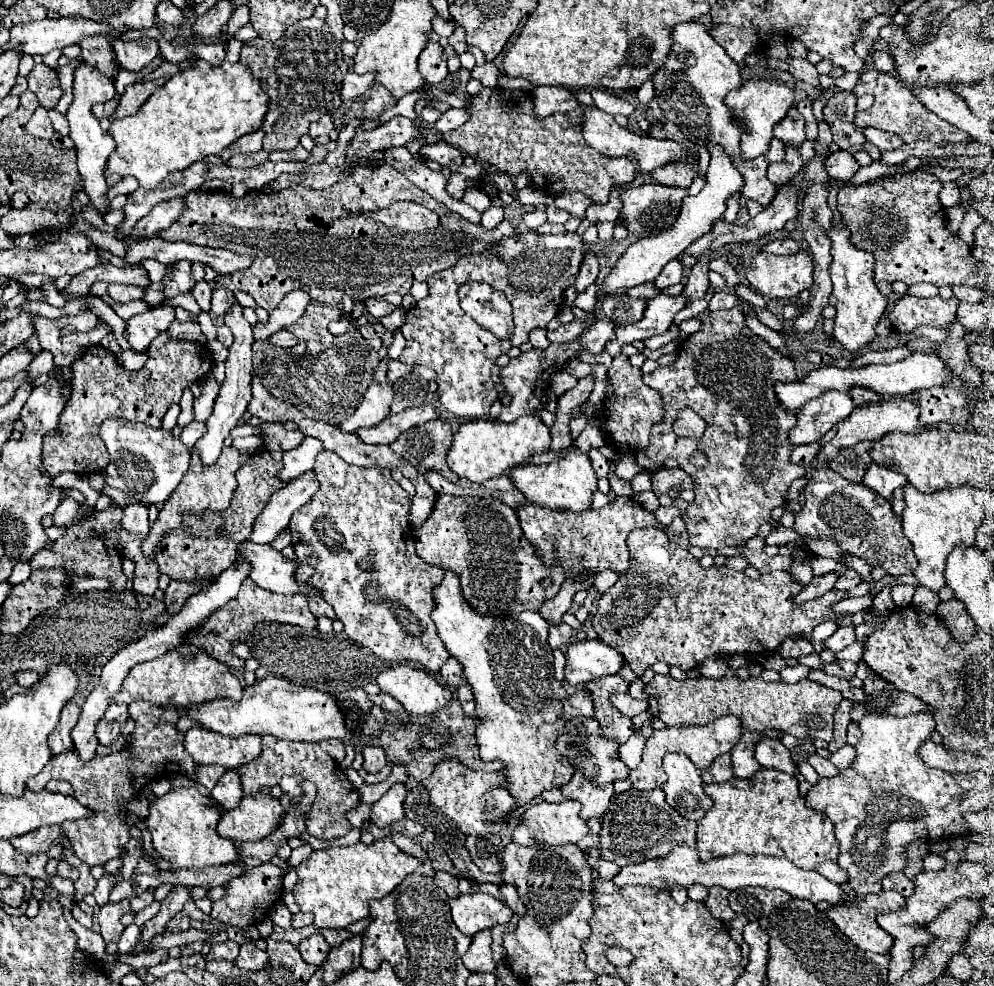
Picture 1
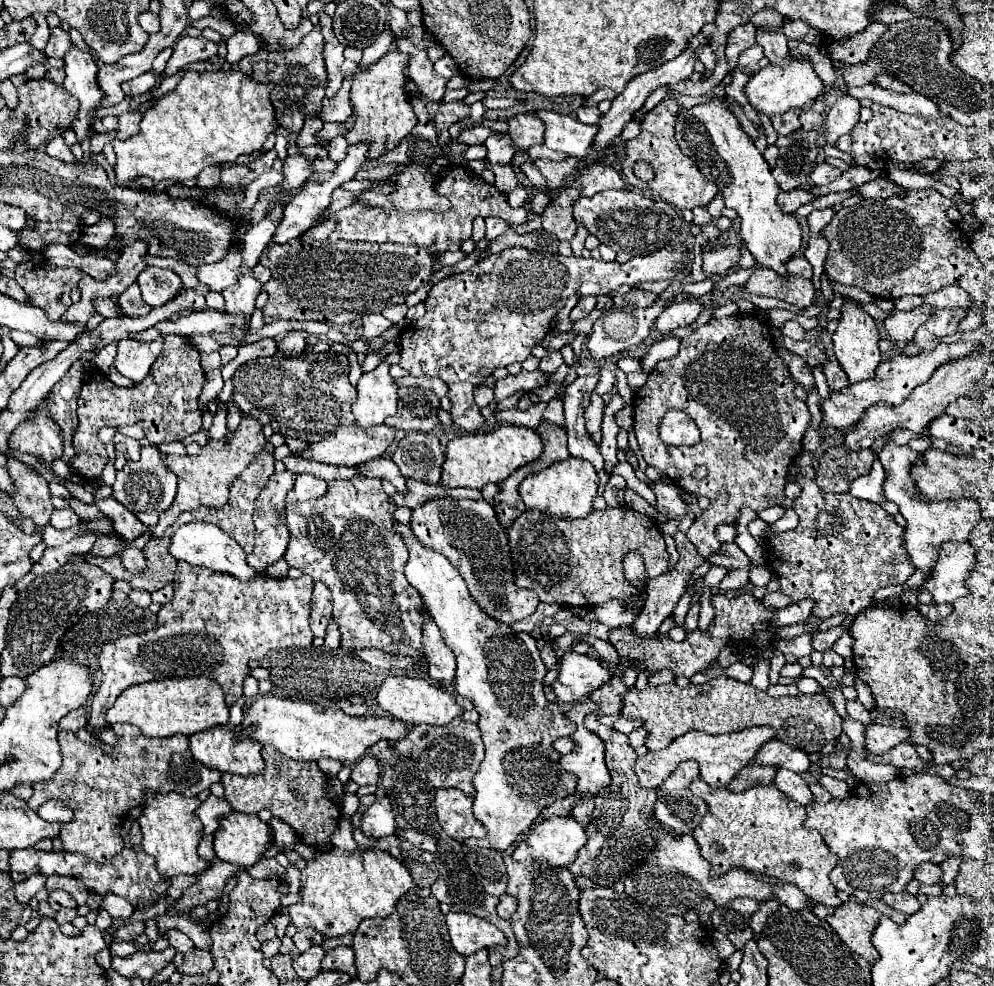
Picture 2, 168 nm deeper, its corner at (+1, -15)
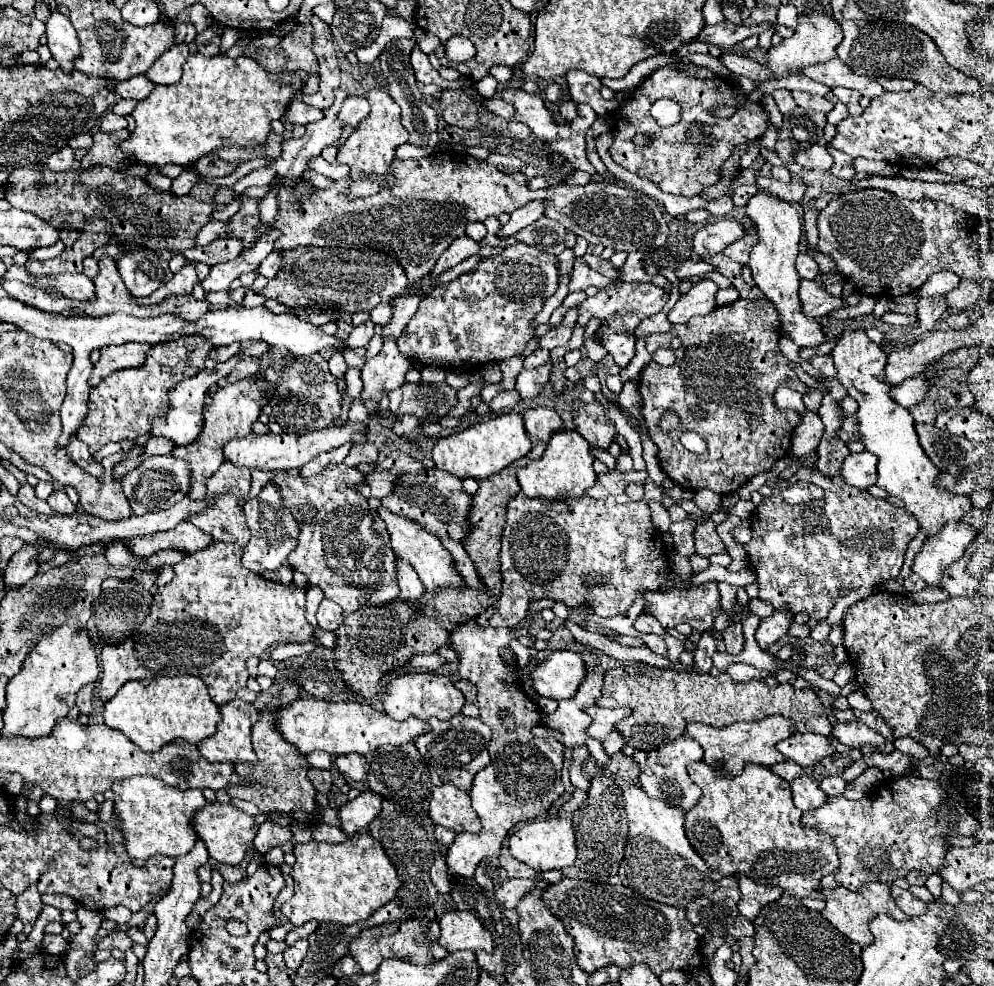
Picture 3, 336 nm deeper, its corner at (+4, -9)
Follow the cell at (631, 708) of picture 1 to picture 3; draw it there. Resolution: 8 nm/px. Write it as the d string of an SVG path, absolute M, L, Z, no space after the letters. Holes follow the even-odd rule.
M590 706L586 712L594 718L590 726L592 726L592 730L596 730L596 740L600 740L600 730L612 732L614 726L622 718L626 718L630 714L628 708L614 708L614 710L610 710L610 708L600 708L600 706Z

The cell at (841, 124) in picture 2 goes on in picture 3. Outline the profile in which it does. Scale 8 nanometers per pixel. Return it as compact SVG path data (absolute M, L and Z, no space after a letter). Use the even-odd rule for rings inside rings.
M834 88L832 92L834 92L834 96L836 96L840 102L844 102L844 104L854 104L854 102L860 100L860 92L858 92L858 90L850 90L850 88Z

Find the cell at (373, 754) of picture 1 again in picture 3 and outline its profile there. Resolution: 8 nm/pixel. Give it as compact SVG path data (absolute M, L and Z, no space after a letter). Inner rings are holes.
M340 754L334 758L334 764L342 774L348 774L352 780L364 780L368 772L368 762L362 754Z

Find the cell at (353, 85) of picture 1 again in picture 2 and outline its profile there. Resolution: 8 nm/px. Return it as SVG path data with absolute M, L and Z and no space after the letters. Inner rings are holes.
M343 80L339 92L333 98L323 98L319 118L323 122L345 122L349 118L349 80Z

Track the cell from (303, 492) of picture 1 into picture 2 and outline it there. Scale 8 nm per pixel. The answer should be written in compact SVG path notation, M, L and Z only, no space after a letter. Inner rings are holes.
M299 474L297 480L295 480L293 490L287 494L285 504L291 506L291 504L297 504L299 500L315 500L315 498L323 496L323 492L327 492L327 482L325 480L319 480L311 474Z

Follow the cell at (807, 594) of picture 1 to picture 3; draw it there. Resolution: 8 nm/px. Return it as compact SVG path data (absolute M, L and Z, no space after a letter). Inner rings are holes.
M776 610L772 616L764 618L756 630L758 646L766 650L770 644L784 638L788 634L790 622L792 622L792 614L788 614L788 610Z

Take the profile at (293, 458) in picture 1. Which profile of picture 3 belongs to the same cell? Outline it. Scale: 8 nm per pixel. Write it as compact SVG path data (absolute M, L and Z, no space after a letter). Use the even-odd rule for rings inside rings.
M266 484L262 492L244 506L244 514L246 514L246 524L250 528L250 542L246 544L242 556L244 568L260 574L264 570L276 570L280 566L288 566L288 554L296 548L298 542L298 526L296 526L296 518L284 508L276 486Z

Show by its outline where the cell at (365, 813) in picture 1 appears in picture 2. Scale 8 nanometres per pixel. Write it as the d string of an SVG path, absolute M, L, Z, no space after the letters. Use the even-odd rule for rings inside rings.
M349 818L339 822L339 828L331 836L331 842L335 844L335 848L341 848L341 850L357 850L357 842L353 840L353 826Z

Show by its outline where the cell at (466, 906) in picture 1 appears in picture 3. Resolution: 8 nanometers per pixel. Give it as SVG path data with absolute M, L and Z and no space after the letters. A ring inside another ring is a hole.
M444 912L440 916L440 946L450 952L456 950L486 950L494 952L490 932L470 912Z

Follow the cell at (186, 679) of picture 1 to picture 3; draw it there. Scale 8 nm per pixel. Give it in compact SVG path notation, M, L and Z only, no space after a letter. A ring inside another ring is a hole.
M158 676L126 682L118 694L104 704L104 724L126 734L144 752L158 752L172 740L198 744L216 734L220 722L218 706L210 700L206 684L196 676Z

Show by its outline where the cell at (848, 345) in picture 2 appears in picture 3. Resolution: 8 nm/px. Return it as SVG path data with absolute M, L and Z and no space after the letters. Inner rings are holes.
M846 330L832 350L836 364L836 378L858 402L858 410L852 416L844 418L842 430L856 434L868 452L878 456L878 486L888 494L904 500L906 508L916 516L920 528L928 530L928 536L934 536L946 522L958 522L972 506L968 496L958 496L936 486L938 468L924 454L914 428L914 418L908 410L900 408L898 402L890 398L892 386L884 382L886 354L878 344L874 344L862 330Z

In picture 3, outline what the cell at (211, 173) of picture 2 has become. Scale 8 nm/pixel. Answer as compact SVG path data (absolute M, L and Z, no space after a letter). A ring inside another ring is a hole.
M186 170L182 172L176 180L172 180L172 186L170 186L170 192L176 194L176 196L184 196L192 190L192 186L200 182L200 174L194 172L194 170Z

